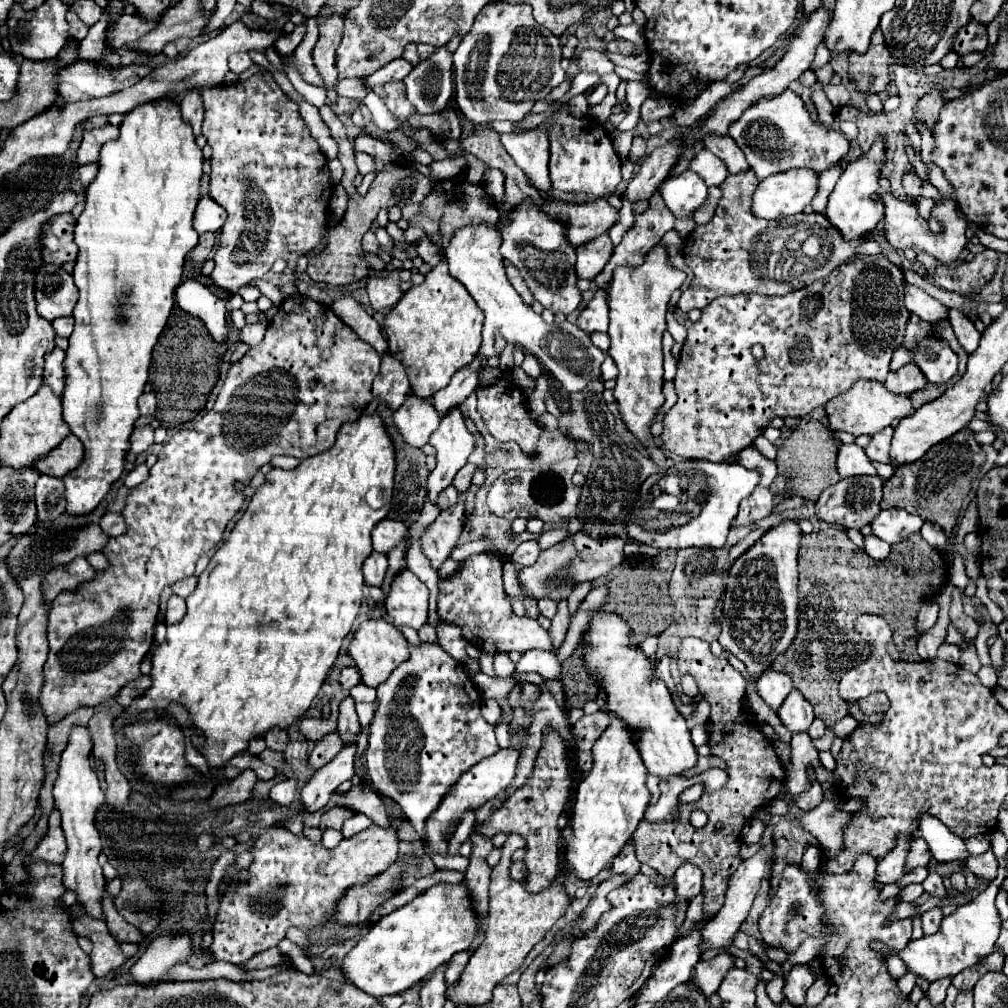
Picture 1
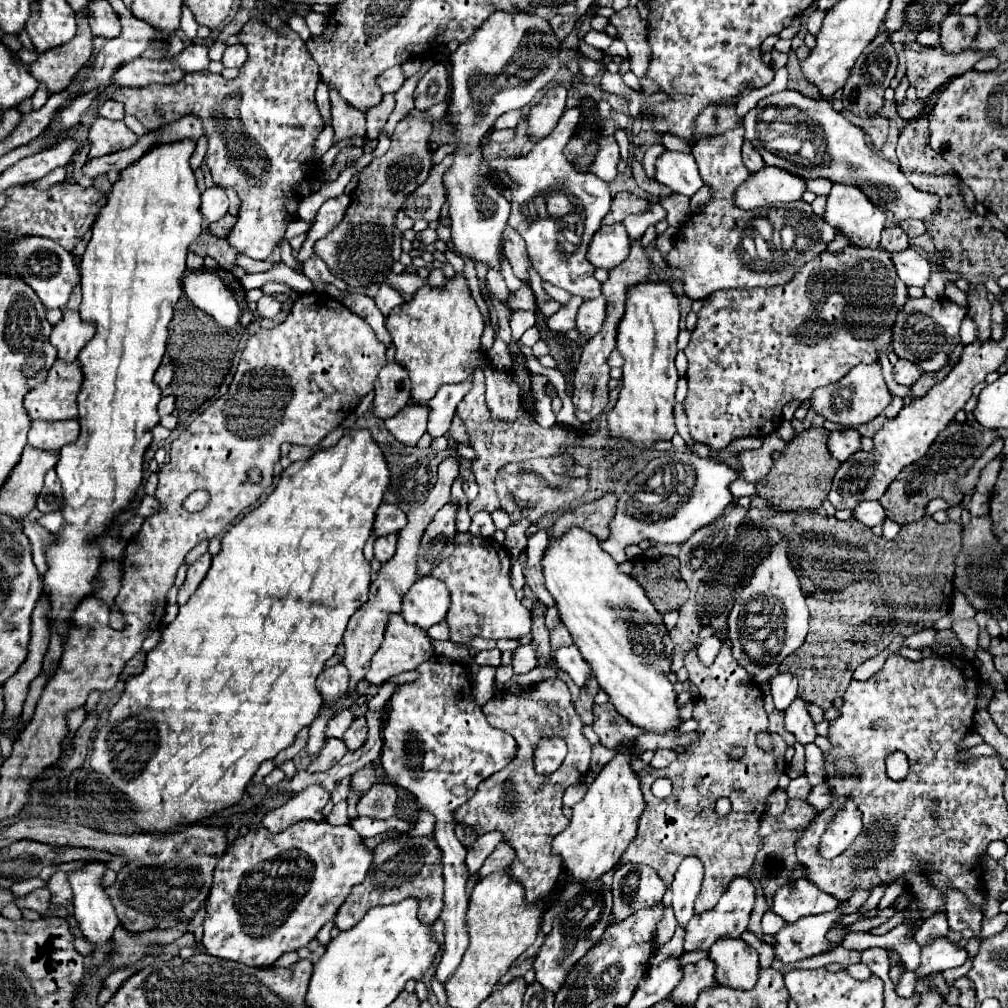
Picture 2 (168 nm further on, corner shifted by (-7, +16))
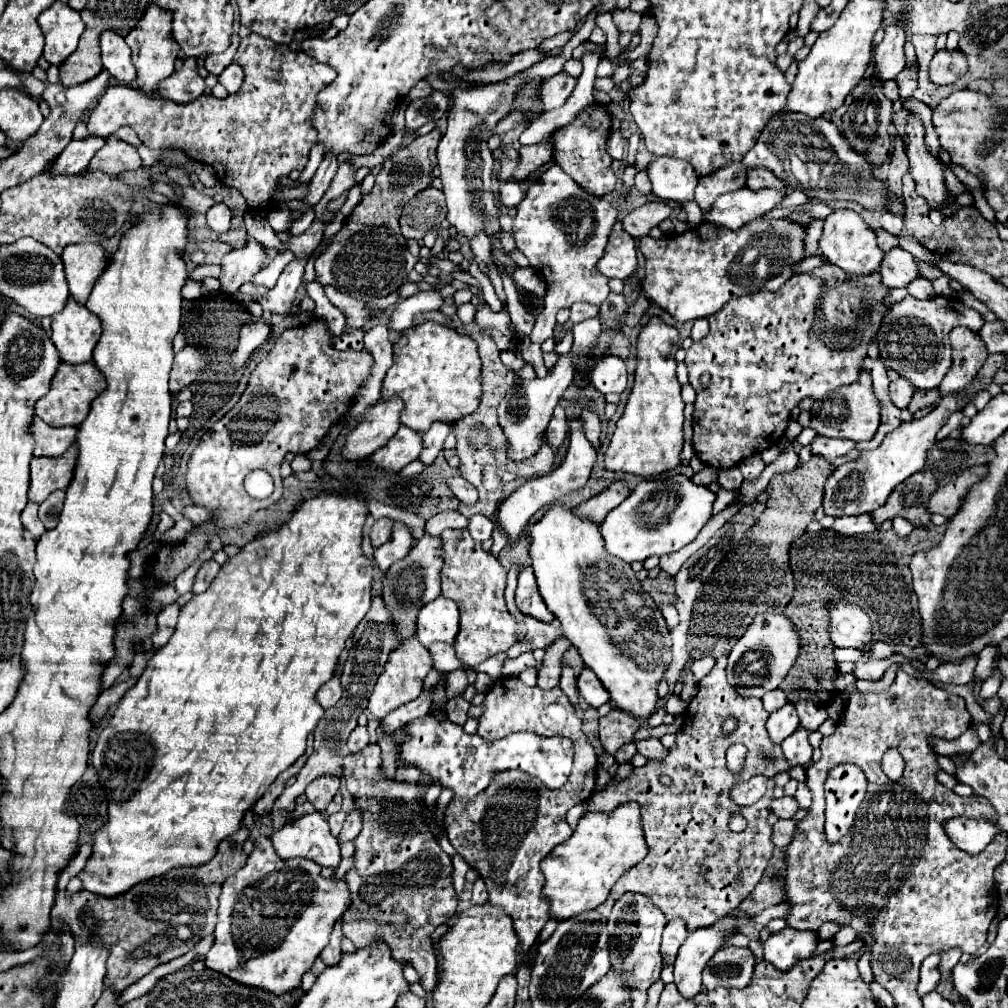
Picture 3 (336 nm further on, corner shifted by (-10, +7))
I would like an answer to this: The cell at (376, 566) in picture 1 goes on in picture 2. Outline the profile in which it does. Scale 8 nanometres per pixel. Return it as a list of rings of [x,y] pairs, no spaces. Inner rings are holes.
[[[397,534],[377,538],[377,542],[375,542],[375,558],[379,562],[387,562],[395,554],[395,546],[397,546]]]

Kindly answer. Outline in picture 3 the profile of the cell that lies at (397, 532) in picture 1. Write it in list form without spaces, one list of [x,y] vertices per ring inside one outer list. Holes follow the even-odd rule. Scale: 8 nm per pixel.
[[[382,517],[378,519],[374,525],[372,525],[372,531],[370,531],[370,541],[374,547],[380,547],[388,541],[388,537],[392,535],[392,525],[394,521],[388,519],[388,517]]]

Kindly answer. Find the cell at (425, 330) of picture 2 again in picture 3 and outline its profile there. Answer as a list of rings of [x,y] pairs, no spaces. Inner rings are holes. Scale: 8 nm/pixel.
[[[424,321],[420,325],[414,325],[410,329],[404,329],[400,335],[400,341],[394,343],[394,365],[388,369],[386,379],[382,383],[382,399],[398,393],[404,401],[402,411],[402,425],[414,429],[414,431],[428,431],[432,421],[456,421],[468,413],[472,413],[480,403],[480,357],[478,357],[478,345],[468,335],[462,335],[454,331],[452,327]]]

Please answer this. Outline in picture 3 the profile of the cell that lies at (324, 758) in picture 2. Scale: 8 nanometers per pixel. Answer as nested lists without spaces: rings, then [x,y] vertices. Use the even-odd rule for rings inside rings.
[[[324,775],[324,777],[318,777],[316,781],[312,781],[312,783],[308,785],[306,797],[308,797],[308,801],[314,803],[316,811],[324,811],[326,805],[328,805],[328,803],[332,801],[332,797],[336,795],[338,787],[340,787],[340,779],[338,779],[338,777],[328,777],[328,775]]]

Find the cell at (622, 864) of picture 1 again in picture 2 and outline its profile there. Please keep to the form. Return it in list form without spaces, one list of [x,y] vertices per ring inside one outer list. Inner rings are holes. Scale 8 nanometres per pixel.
[[[643,864],[617,868],[613,876],[613,920],[623,922],[641,908],[653,908],[663,902],[663,880]]]

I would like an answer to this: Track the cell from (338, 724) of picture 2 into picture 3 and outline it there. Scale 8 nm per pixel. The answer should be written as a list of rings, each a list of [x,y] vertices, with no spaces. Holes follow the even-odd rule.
[[[358,725],[358,727],[350,733],[350,737],[348,737],[348,749],[350,749],[352,753],[356,753],[356,751],[360,751],[362,747],[366,747],[368,741],[370,741],[370,737],[368,737],[368,729]]]

